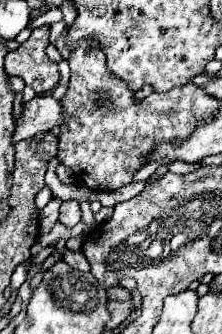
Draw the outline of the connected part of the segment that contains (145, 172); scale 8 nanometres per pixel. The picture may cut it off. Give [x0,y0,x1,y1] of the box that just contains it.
[133,159,174,182]

